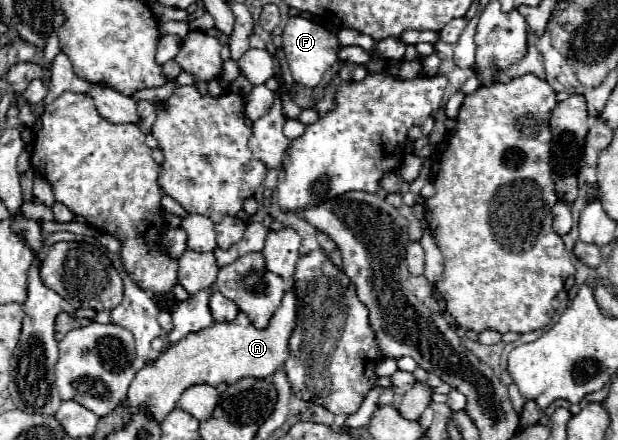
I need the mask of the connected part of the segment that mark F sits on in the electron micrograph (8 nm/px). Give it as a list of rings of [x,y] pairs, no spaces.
[[[295,16],[289,18],[285,30],[283,30],[283,50],[287,54],[289,60],[289,68],[291,68],[291,76],[297,84],[301,86],[319,86],[323,80],[323,74],[337,62],[337,52],[339,52],[339,40],[333,32],[329,32],[327,28],[323,28],[321,24]]]

